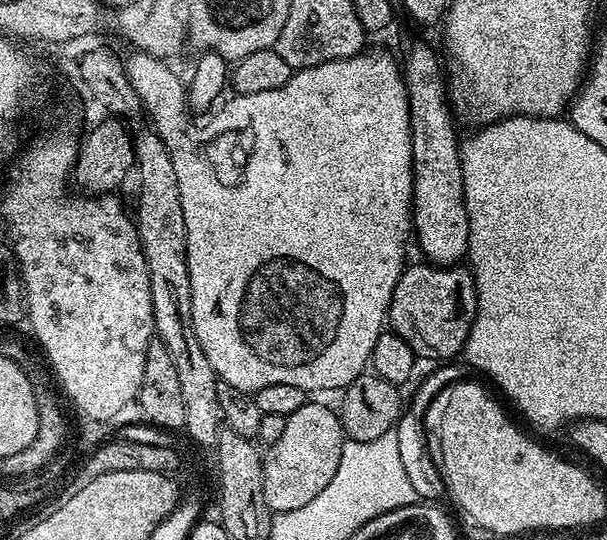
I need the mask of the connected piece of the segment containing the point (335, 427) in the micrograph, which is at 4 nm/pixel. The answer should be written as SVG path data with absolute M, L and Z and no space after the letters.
M307 402L286 417L280 438L265 449L262 458L264 502L271 513L300 510L300 506L312 502L336 475L343 443L341 415L326 404Z

